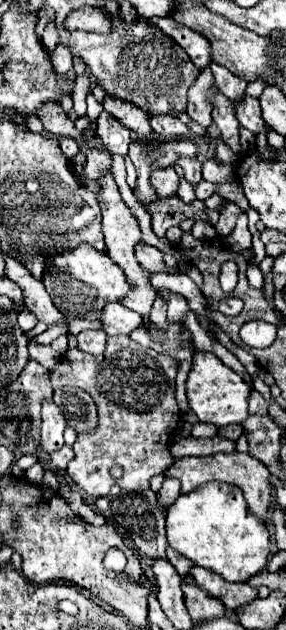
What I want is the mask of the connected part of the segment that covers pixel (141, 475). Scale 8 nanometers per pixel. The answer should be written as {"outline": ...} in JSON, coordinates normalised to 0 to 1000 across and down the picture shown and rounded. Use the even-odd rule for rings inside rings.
{"outline":[[[451,532],[381,535],[367,557],[339,567],[297,563],[269,551],[234,551],[227,567],[213,567],[199,583],[171,592],[182,614],[196,619],[227,611],[255,611],[255,614],[297,617],[304,624],[318,624],[325,637],[339,640],[339,652],[346,652],[346,675],[339,675],[325,694],[269,694],[269,700],[255,703],[262,732],[248,732],[234,738],[234,751],[248,754],[255,767],[269,767],[297,783],[311,783],[325,789],[374,789],[381,776],[395,770],[416,770],[430,776],[430,783],[500,779],[521,773],[521,760],[535,754],[570,751],[605,735],[605,722],[591,716],[591,697],[612,690],[626,668],[633,668],[633,652],[612,637],[619,583],[626,583],[626,576],[605,567],[584,567],[535,554],[493,551]],[[395,738],[430,741],[423,760],[388,760],[381,744]]]}

